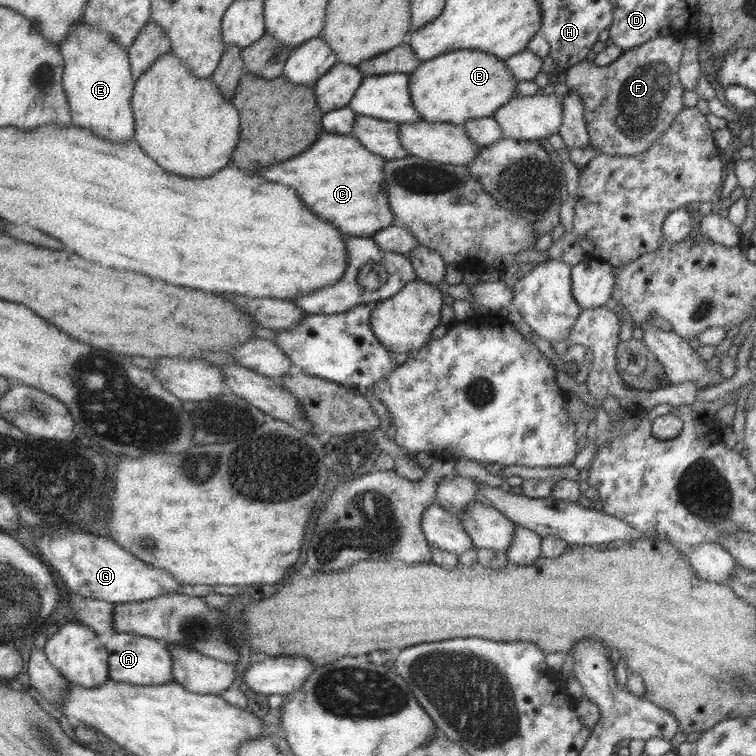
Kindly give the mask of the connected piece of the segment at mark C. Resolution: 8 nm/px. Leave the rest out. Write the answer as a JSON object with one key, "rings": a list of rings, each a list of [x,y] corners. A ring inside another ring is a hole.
{"rings":[[[321,132],[299,156],[273,164],[271,168],[257,168],[259,176],[271,182],[283,182],[293,188],[301,202],[327,220],[341,235],[371,237],[391,223],[395,223],[387,204],[387,191],[382,187],[382,168],[385,160],[371,154],[353,135]]]}

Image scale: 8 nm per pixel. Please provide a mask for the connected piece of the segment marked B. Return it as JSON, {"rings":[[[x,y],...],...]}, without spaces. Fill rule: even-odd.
{"rings":[[[454,50],[421,61],[408,79],[411,105],[427,122],[462,125],[469,119],[491,117],[517,95],[518,80],[511,76],[504,61],[479,50]]]}

